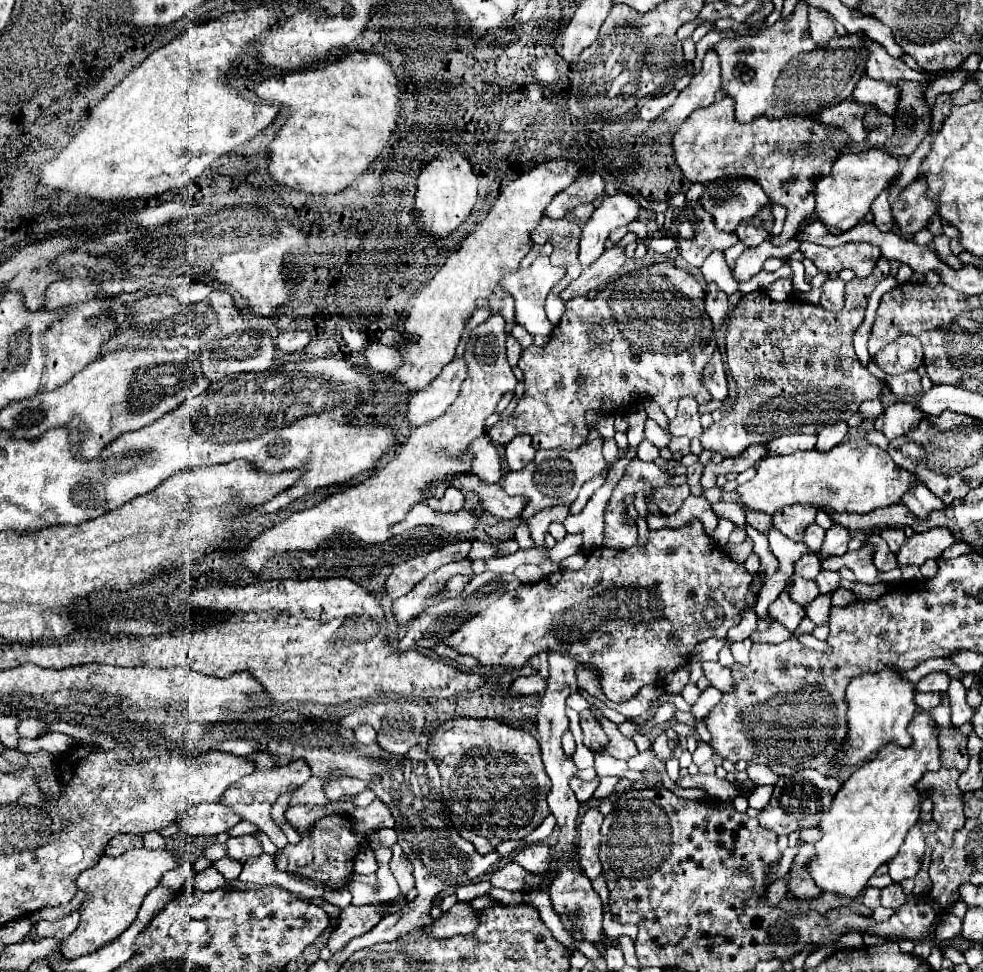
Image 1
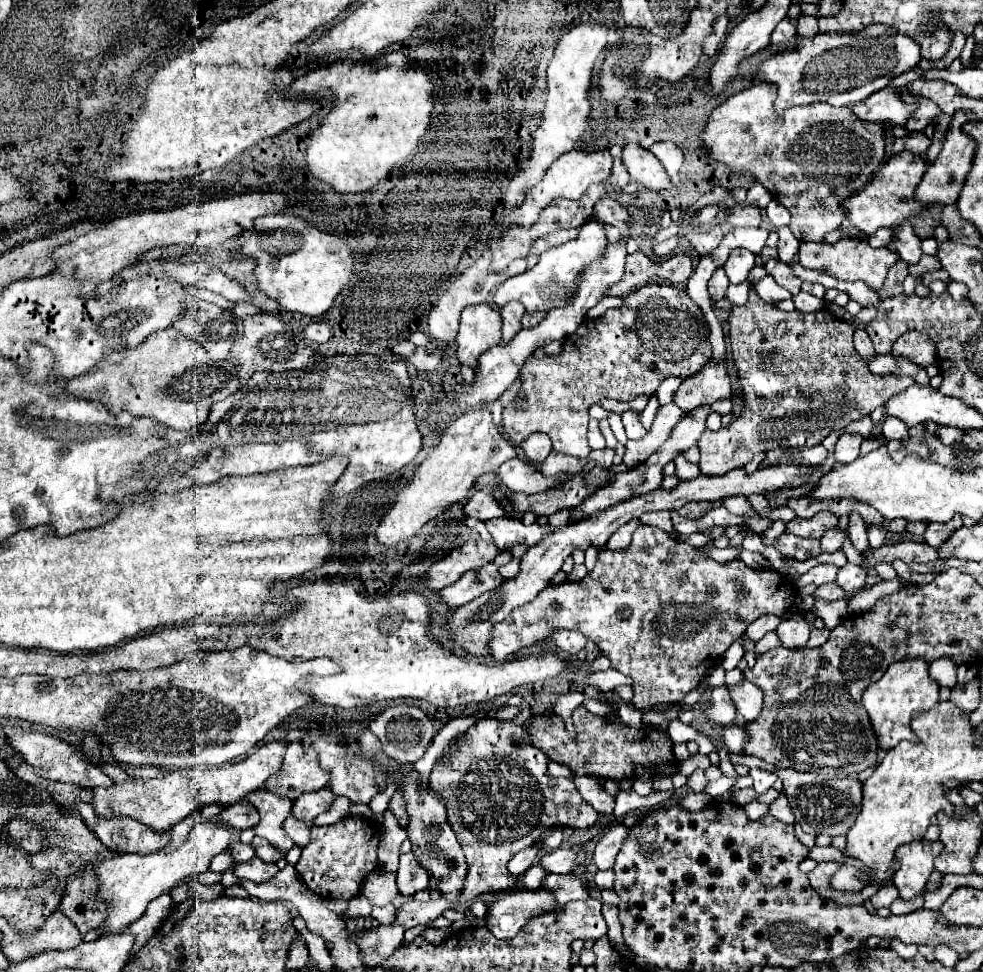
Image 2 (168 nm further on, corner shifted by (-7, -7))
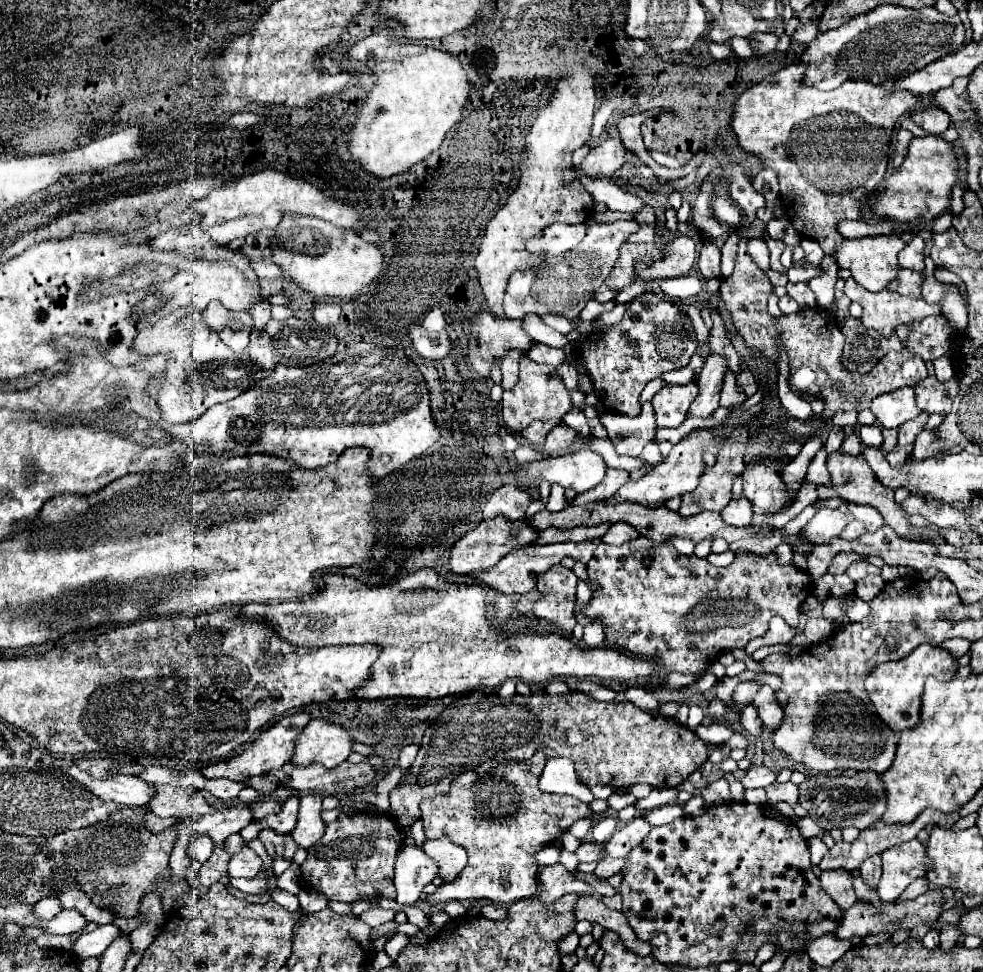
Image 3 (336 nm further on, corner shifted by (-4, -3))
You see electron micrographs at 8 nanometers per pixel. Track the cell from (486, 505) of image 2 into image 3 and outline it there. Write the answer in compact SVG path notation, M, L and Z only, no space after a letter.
M504 485L488 497L482 515L484 519L492 519L500 515L500 517L508 517L510 521L516 521L524 517L524 511L530 505L530 501L532 495L528 493L528 489L518 485Z

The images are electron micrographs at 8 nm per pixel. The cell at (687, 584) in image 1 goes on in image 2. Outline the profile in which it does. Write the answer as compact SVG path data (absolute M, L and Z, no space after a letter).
M639 525L629 549L603 549L585 581L567 581L555 587L549 585L531 603L513 609L507 619L491 629L493 633L489 639L489 653L495 661L505 661L523 647L531 647L539 639L543 641L559 629L581 631L601 649L601 653L615 665L619 673L633 681L633 699L629 705L635 709L651 709L655 703L679 703L685 693L703 679L705 671L721 659L729 645L745 633L751 621L761 615L783 615L791 601L791 593L781 591L779 573L753 571L745 567L743 561L721 565L707 557L701 549L671 539L659 527Z

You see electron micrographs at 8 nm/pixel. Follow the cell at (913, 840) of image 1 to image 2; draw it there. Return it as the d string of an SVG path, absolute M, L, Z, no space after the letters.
M923 839L899 845L897 859L901 861L901 867L891 877L891 881L899 889L901 899L911 899L917 893L925 891L939 849L941 849L939 841L923 841Z

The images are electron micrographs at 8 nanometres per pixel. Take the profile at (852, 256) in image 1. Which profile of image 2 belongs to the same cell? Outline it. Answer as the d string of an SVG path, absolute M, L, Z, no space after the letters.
M839 239L833 245L821 245L821 243L801 243L799 247L799 263L807 269L819 269L825 271L829 275L833 275L835 279L841 281L865 281L867 287L871 289L879 289L887 277L889 267L899 259L899 255L891 249L873 249L869 243L859 243L855 239Z

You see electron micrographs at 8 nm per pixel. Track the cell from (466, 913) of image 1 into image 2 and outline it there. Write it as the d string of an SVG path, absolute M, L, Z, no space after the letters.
M541 889L503 893L487 903L485 927L497 939L511 939L531 917L537 917L543 909L551 907L553 897Z

